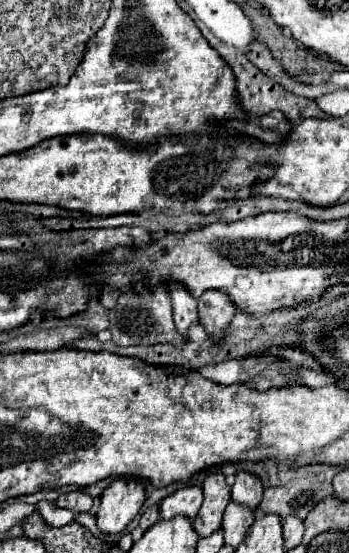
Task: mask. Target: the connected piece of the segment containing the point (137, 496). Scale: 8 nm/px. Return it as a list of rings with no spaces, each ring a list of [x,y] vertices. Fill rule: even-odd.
[[[116,479],[100,497],[96,513],[98,529],[104,535],[116,535],[138,515],[144,505],[144,487],[136,479]]]

